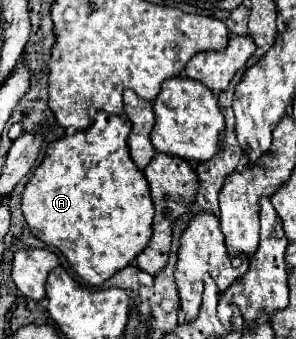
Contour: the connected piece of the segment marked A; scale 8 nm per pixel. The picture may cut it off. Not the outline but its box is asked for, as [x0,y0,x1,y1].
[22,112,154,286]

